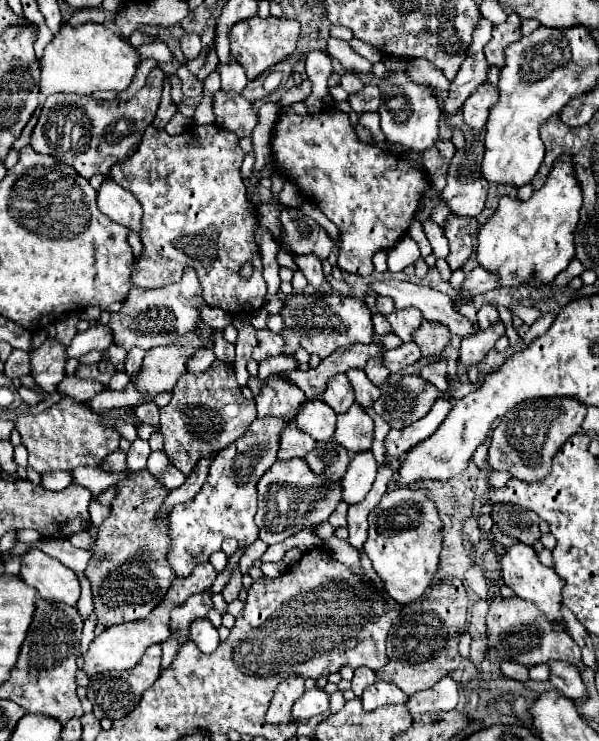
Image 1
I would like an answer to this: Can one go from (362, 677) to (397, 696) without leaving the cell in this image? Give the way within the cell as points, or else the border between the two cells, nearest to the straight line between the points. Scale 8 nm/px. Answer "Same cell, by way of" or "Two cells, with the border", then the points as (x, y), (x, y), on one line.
Two cells, with the border (361, 699), (365, 687), (372, 685), (377, 680)

